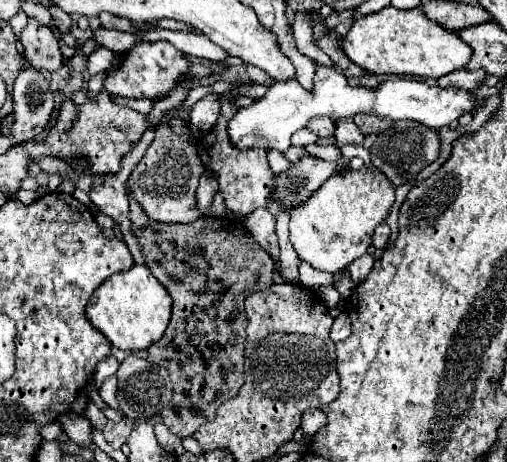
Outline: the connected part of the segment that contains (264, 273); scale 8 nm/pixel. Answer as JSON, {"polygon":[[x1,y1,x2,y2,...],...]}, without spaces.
{"polygon":[[129,194,131,206,131,222,133,232,137,234,143,252,145,252,145,266,155,274,155,278,169,290,173,298,173,316,171,322,159,342,155,342,147,350,147,360,151,364,163,366,169,370,173,380,173,400,165,408,163,424,179,438,191,436,199,426,209,422,217,408,235,398,245,382,243,376,243,362,245,362,245,326,247,316,243,302,253,292,259,292,271,286,271,278,275,272,273,260,269,254,255,242,249,230,239,224,235,218,203,218,193,224,165,224,151,220,139,202]]}

